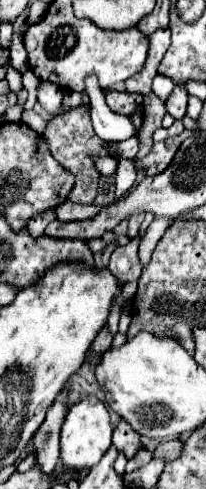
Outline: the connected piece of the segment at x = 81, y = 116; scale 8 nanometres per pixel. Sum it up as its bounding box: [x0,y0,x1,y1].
[43,105,109,205]

